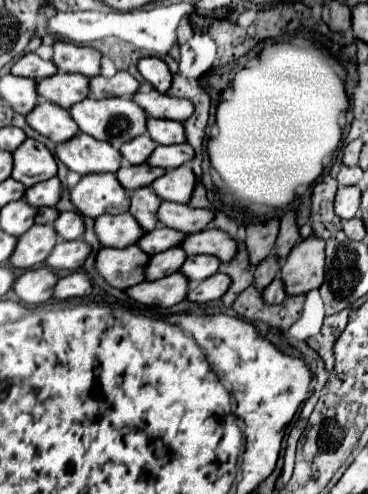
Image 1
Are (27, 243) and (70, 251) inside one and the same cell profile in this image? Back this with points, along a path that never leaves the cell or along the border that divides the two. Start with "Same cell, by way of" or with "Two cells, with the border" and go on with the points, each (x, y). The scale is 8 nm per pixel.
Two cells, with the border (45, 265), (45, 261), (48, 259), (48, 256), (52, 253), (52, 250), (56, 247), (56, 244), (60, 240)

